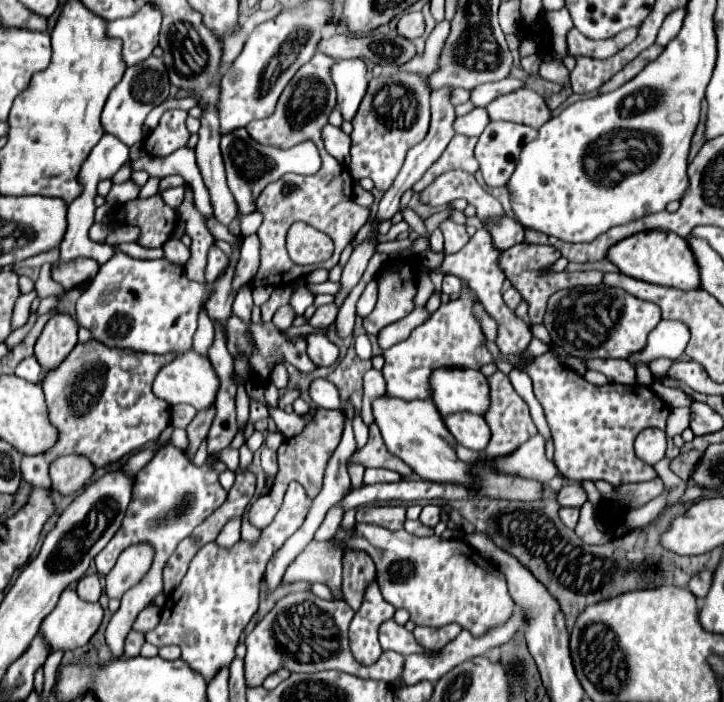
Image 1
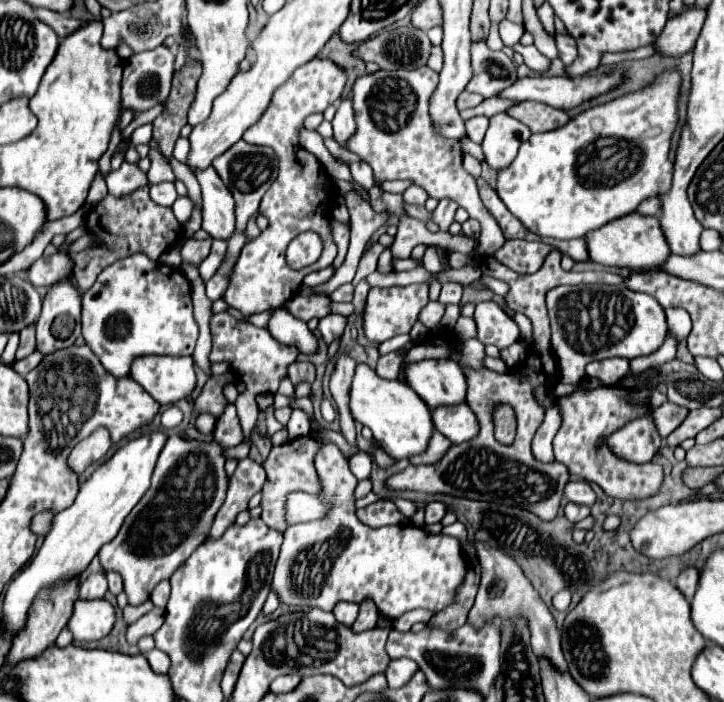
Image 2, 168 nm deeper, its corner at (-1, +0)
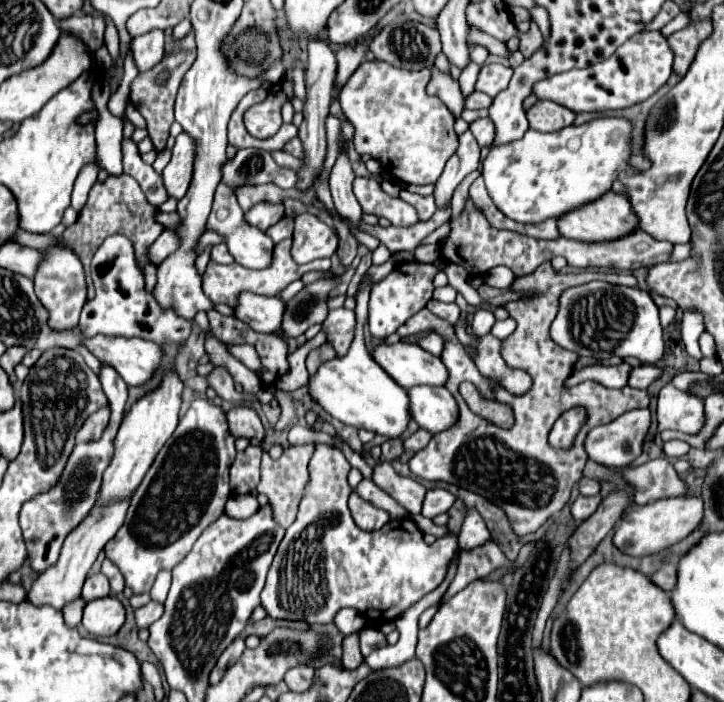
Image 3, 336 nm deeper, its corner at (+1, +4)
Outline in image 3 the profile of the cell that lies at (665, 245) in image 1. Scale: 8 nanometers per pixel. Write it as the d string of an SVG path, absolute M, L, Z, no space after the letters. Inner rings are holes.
M608 192L606 196L602 196L600 200L586 204L566 216L562 216L558 220L558 230L562 236L570 238L570 240L578 240L578 242L586 242L586 244L594 244L594 242L610 242L622 236L630 236L630 232L636 232L640 228L638 224L638 216L632 210L632 204L628 202L626 196Z

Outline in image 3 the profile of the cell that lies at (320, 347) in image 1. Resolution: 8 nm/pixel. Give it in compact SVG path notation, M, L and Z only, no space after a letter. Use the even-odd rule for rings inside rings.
M250 292L240 294L236 318L250 324L256 332L262 334L276 334L282 330L282 316L284 316L284 302L274 296L256 296Z

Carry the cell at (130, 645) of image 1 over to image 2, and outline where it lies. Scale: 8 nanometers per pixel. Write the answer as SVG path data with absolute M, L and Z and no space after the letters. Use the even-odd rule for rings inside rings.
M152 608L148 614L144 614L140 620L136 620L134 624L128 626L128 642L136 644L142 636L154 634L164 622L164 612L158 612L158 608Z

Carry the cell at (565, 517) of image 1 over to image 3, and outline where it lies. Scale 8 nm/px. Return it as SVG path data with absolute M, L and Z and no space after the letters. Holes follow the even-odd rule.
M578 496L574 500L574 504L572 504L572 516L574 516L574 520L582 522L582 520L590 518L596 512L596 508L600 506L600 502L602 502L602 496L592 496L592 498Z

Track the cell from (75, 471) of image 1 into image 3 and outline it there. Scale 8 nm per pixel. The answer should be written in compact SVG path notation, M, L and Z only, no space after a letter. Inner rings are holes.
M100 408L92 416L88 416L84 426L76 434L76 444L90 442L90 440L100 440L108 422L110 422L110 408Z

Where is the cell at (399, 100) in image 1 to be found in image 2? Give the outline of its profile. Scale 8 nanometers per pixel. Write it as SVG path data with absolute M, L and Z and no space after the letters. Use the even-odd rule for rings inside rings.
M428 66L414 70L378 70L358 78L350 94L358 130L348 142L348 150L372 166L376 184L384 180L410 180L424 188L432 198L440 200L448 196L458 202L470 218L476 218L482 224L475 249L478 255L487 257L496 252L506 238L500 228L496 228L496 220L484 212L484 204L480 204L476 192L476 180L462 168L460 140L448 140L432 126L428 106L436 86L438 74Z

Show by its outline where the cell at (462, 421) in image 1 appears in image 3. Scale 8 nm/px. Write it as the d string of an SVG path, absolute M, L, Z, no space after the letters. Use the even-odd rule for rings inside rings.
M418 386L408 390L412 420L432 434L444 432L458 422L458 404L454 396L442 386Z

